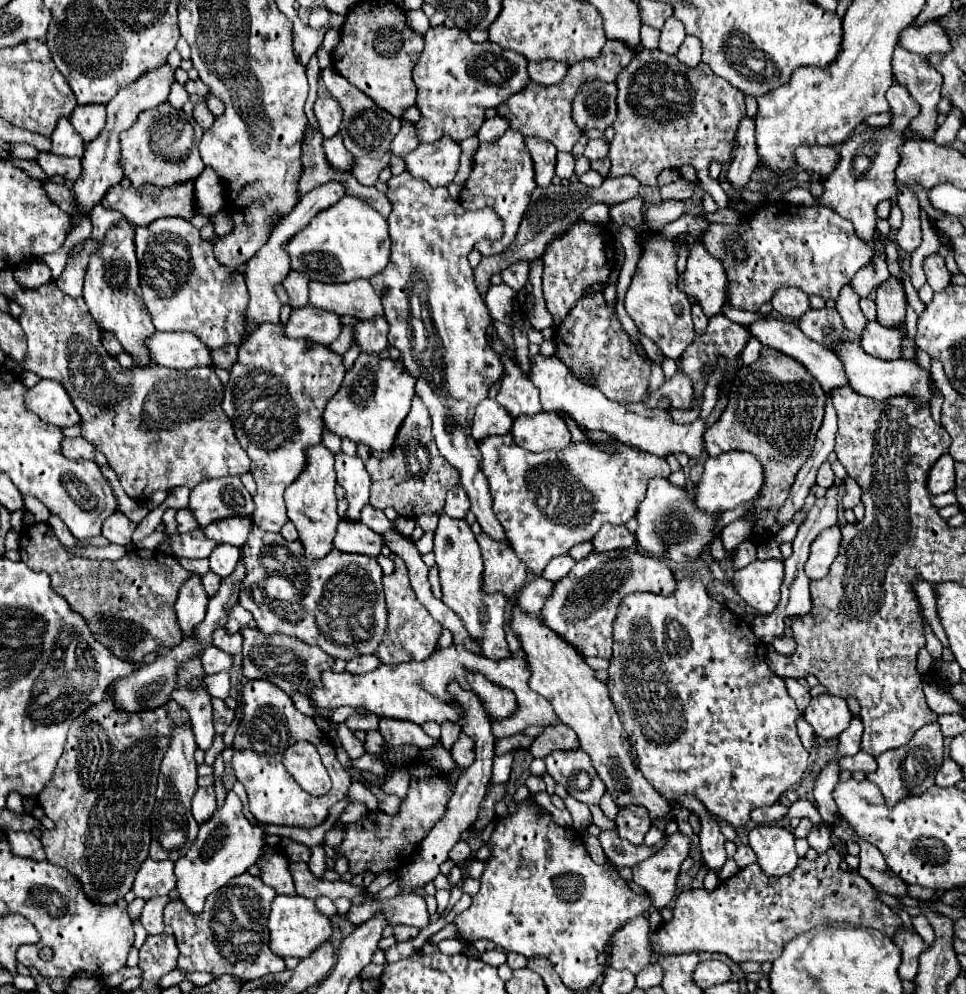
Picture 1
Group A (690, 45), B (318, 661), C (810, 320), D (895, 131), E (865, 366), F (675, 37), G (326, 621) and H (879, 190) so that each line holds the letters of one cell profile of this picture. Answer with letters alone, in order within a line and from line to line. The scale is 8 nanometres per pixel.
A
B
C
D H
E
F
G

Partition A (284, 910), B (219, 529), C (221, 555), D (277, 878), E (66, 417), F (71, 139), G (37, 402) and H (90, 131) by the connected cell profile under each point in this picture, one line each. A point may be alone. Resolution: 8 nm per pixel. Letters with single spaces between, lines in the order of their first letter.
A
B
C
D
E G
F
H

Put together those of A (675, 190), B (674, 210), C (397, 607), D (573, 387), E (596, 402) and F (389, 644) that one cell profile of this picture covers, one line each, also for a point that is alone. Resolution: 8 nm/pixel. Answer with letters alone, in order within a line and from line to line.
A
B
C F
D E

